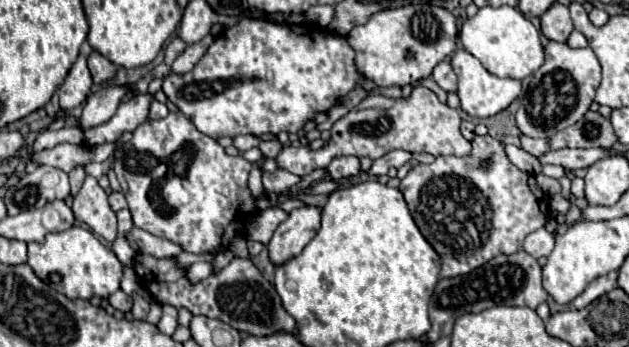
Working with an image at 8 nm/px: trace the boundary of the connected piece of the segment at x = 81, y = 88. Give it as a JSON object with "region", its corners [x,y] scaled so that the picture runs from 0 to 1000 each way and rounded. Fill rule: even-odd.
{"region":[[[127,159],[124,176],[114,187],[105,233],[92,251],[95,308],[111,320],[111,314],[130,303],[143,268],[143,251],[146,251],[146,222],[137,193],[137,164]]]}

